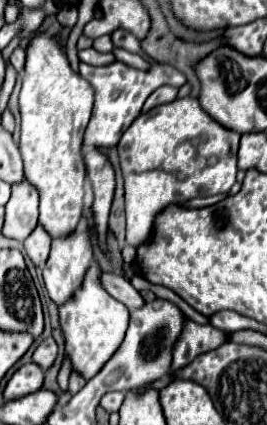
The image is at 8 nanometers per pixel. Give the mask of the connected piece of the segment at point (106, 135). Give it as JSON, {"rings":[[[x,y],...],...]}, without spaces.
{"rings":[[[115,60],[107,66],[79,64],[79,74],[95,88],[95,106],[93,106],[93,114],[91,114],[91,120],[85,130],[85,138],[83,138],[85,146],[95,146],[95,148],[117,146],[121,134],[141,114],[141,108],[151,92],[155,92],[157,88],[161,88],[165,84],[177,86],[177,88],[187,84],[187,78],[183,72],[179,72],[175,66],[161,64],[161,62],[151,64],[149,70],[131,68],[119,60]]]}

